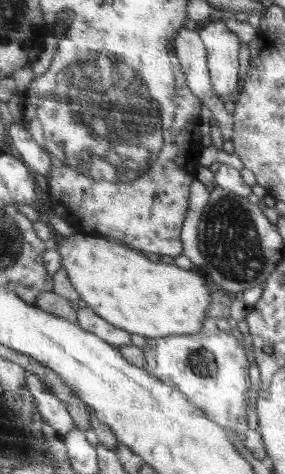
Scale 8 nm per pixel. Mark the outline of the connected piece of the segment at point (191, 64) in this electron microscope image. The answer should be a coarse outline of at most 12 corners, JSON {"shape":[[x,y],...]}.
{"shape":[[181,27],[174,54],[188,88],[212,112],[223,140],[233,118],[213,91],[207,54],[195,30]]}

